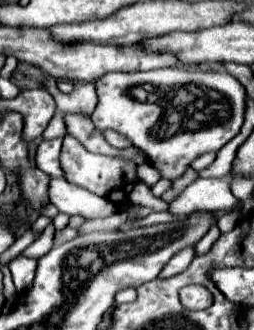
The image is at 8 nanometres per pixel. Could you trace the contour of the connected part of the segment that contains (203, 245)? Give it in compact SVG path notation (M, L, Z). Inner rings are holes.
M213 225L207 234L195 245L195 256L207 253L220 235L221 231L218 226Z

